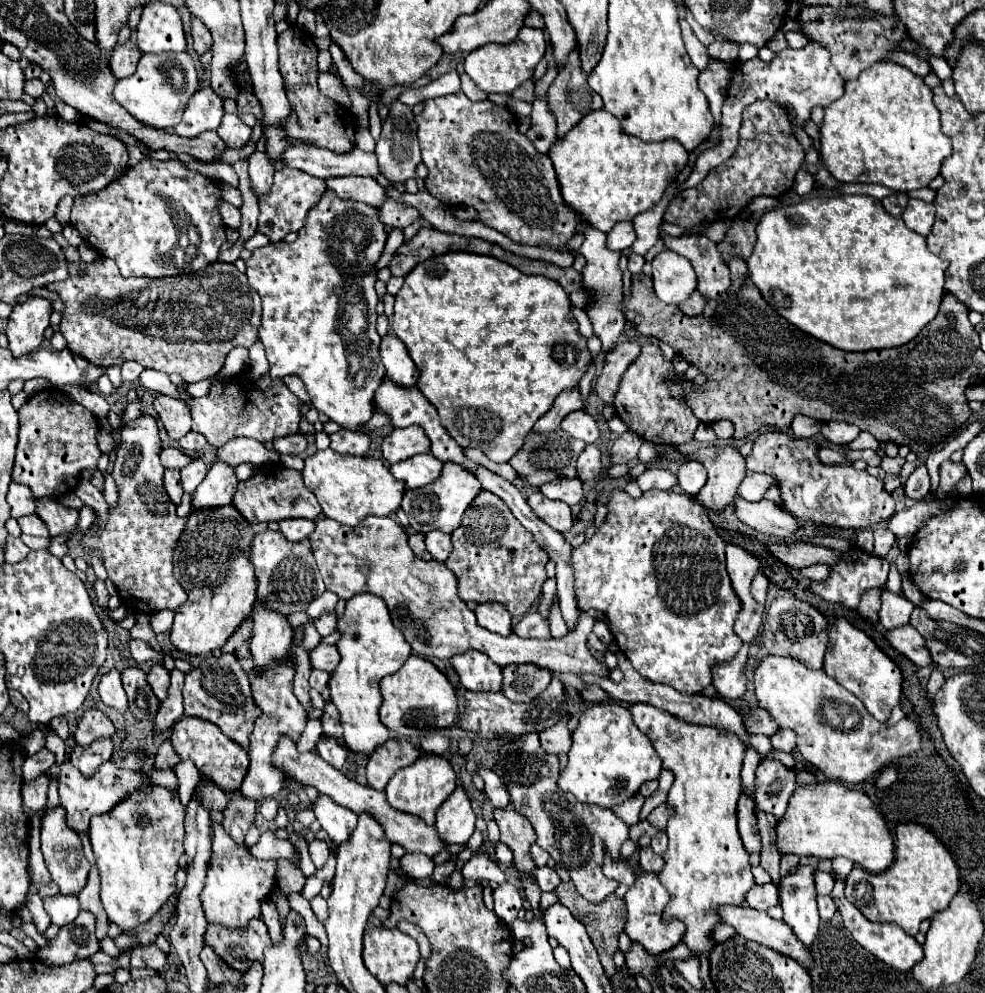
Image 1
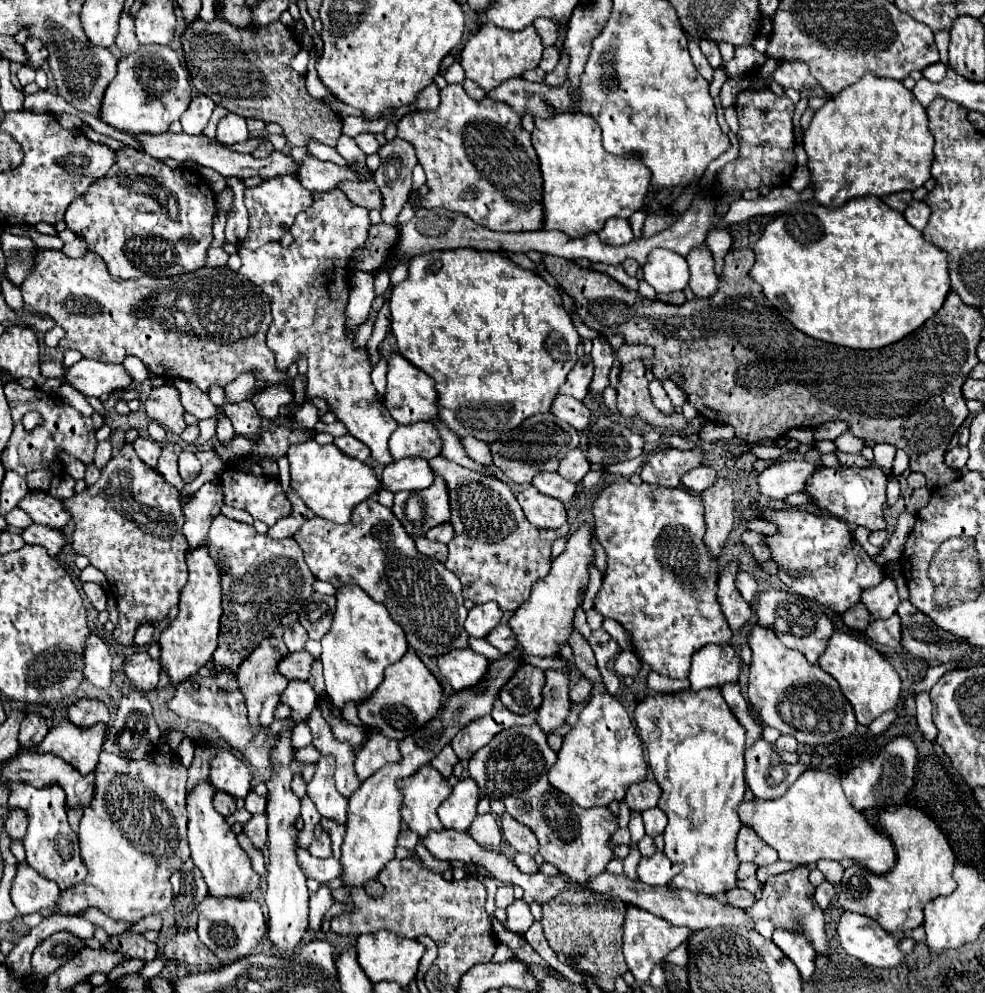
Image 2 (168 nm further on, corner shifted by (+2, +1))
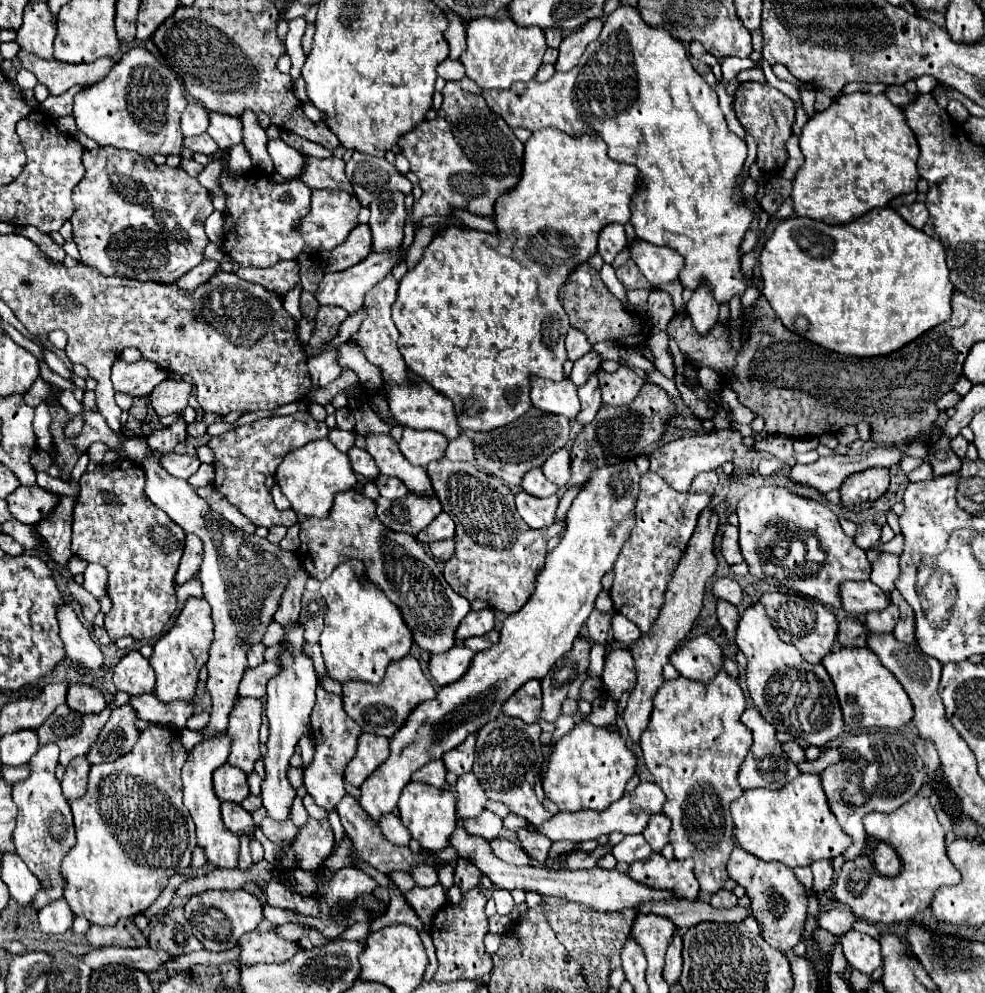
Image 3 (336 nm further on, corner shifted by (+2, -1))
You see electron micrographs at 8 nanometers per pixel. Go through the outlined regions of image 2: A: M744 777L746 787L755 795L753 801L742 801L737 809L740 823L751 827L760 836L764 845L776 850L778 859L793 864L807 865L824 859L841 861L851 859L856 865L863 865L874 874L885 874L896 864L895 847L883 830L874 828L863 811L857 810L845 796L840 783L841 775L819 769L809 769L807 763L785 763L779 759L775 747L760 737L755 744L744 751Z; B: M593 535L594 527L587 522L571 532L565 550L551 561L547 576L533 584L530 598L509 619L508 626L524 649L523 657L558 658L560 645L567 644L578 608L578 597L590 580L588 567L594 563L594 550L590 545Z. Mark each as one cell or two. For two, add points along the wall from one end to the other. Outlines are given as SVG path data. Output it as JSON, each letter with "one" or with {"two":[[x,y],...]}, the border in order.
{"A":{"two":[[808,768],[796,778],[783,795],[774,799],[755,798]]},"B":"one"}

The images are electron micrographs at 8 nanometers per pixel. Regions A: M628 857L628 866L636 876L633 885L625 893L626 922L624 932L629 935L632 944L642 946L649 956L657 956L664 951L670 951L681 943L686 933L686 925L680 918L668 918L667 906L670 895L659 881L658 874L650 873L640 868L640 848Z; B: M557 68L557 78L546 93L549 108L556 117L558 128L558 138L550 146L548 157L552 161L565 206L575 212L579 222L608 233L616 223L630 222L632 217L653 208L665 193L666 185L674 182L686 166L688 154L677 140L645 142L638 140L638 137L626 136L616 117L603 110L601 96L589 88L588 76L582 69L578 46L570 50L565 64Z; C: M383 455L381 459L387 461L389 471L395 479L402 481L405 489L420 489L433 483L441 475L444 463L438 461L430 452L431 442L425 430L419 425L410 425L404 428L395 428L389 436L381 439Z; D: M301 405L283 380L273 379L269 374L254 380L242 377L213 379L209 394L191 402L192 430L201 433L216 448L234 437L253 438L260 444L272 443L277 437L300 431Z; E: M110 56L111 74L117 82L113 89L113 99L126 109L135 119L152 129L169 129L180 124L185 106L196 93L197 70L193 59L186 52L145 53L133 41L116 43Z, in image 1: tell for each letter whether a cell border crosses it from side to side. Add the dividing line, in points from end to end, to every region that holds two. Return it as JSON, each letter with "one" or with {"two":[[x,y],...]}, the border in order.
{"A":"one","B":{"two":[[602,109],[587,112],[558,138]]},"C":{"two":[[429,452],[409,456],[404,460],[388,465]]},"D":"one","E":{"two":[[142,54],[139,57],[135,70],[128,76],[118,80]]}}

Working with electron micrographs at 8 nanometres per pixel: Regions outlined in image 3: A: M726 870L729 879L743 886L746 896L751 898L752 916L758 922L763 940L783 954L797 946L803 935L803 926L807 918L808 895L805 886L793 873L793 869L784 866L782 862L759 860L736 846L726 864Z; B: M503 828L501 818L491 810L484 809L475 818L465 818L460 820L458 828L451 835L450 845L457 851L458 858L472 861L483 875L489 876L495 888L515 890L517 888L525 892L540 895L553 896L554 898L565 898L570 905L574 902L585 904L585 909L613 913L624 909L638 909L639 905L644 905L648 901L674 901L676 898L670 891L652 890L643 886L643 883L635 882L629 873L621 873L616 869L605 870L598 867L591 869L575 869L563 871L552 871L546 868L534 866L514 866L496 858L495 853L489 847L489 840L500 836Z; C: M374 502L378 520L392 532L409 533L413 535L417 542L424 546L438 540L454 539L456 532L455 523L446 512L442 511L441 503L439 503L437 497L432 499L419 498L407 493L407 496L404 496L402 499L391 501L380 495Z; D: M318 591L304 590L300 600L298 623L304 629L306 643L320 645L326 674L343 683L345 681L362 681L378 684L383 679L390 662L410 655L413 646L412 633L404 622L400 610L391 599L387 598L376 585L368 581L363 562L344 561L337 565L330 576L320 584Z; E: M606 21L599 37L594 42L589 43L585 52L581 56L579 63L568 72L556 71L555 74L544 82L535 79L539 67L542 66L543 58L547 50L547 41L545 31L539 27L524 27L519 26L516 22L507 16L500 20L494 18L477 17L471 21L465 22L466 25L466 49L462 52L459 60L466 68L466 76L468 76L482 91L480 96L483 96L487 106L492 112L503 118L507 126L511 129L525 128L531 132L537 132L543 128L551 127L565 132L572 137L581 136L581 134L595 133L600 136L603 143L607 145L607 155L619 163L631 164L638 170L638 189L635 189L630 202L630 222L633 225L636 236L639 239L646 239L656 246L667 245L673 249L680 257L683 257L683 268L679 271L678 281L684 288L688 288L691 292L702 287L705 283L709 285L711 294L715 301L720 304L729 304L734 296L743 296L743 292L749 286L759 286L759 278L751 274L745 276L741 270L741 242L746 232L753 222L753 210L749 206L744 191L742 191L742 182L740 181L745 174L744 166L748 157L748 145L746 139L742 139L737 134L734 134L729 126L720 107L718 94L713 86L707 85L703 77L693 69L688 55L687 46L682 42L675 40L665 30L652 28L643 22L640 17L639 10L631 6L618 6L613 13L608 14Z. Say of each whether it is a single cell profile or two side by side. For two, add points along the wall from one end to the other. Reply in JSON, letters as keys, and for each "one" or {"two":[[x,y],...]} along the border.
{"A":"one","B":{"two":[[460,822],[468,833],[478,835],[488,841]]},"C":{"two":[[442,511],[427,525],[413,536]]},"D":{"two":[[319,590],[326,610],[323,616],[318,643]]},"E":{"two":[[534,79],[515,81],[504,89],[490,88],[482,90]]}}

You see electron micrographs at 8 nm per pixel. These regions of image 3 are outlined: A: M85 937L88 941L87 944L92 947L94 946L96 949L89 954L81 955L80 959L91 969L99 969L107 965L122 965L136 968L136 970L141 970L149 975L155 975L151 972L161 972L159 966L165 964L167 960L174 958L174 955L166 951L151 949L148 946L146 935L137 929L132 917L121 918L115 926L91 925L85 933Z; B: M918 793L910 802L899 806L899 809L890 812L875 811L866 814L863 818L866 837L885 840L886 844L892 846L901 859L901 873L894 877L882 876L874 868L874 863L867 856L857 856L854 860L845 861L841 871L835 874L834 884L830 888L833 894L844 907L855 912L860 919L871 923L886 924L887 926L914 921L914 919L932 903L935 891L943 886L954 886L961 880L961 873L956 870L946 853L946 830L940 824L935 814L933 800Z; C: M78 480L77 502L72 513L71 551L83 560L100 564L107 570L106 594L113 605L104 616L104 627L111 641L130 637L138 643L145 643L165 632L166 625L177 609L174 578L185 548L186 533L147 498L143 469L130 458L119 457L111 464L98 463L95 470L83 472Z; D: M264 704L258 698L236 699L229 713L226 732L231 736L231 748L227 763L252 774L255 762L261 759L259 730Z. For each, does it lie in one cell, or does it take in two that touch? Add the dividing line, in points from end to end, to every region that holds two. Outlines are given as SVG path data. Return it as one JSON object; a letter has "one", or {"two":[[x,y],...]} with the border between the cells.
{"A":{"two":[[147,945],[141,947],[104,945],[96,949]]},"B":"one","C":"one","D":"one"}

